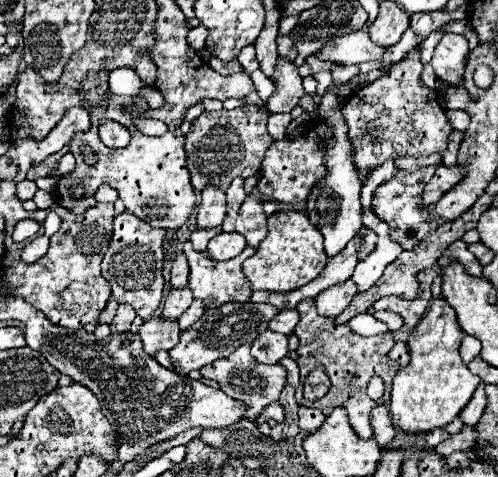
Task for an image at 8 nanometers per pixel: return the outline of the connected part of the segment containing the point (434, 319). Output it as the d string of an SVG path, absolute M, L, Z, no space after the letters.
M443 297L435 299L421 323L409 333L409 365L401 367L393 379L389 411L397 427L407 433L427 433L451 423L469 403L481 379L461 361L459 347L463 337L465 333L459 329L455 311L443 301Z

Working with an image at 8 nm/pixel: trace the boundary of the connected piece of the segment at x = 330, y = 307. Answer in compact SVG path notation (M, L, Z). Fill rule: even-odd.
M347 279L345 283L337 283L337 285L327 287L325 291L321 291L315 297L319 315L325 315L325 317L337 317L337 315L341 315L343 309L351 303L351 299L357 293L359 293L359 289L357 289L357 285L351 279Z

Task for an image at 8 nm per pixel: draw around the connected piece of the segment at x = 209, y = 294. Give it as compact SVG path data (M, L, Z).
M185 241L183 245L183 251L189 259L189 267L191 267L191 273L189 273L189 289L193 291L193 295L197 299L201 299L205 303L207 309L215 309L215 307L221 307L223 303L229 303L229 301L249 301L251 297L251 283L247 281L243 269L241 269L241 263L255 255L255 247L245 247L241 251L241 255L237 255L235 259L229 259L229 261L215 261L209 257L207 251L199 253L193 249L193 245L189 241Z

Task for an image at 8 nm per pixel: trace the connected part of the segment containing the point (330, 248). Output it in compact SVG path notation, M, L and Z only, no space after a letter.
M339 65L339 67L331 67L331 79L333 79L333 89L329 89L325 95L323 95L323 101L321 101L321 119L329 123L329 127L333 129L333 137L331 137L331 143L325 145L325 169L327 169L327 175L323 179L319 179L313 189L309 191L309 197L307 197L307 215L311 219L311 223L317 225L317 229L323 233L325 237L325 253L329 257L335 257L353 237L355 233L359 231L359 227L363 227L361 223L361 203L359 203L359 191L361 191L361 177L359 177L359 171L355 167L355 161L353 161L353 145L349 141L349 129L347 129L347 123L341 115L341 107L339 107L339 99L337 99L337 87L345 85L351 77L355 77L359 73L359 67L357 65Z

